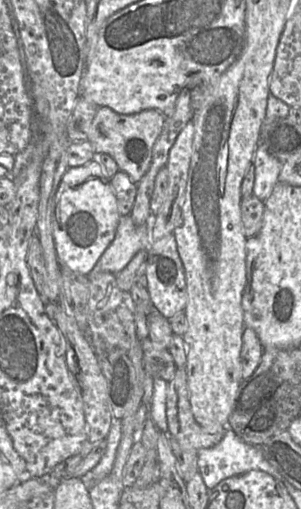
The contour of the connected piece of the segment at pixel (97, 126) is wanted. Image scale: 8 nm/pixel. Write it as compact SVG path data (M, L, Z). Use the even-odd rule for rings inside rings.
M100 106L92 121L88 139L96 153L109 154L116 161L119 170L127 173L138 184L150 167L153 147L162 132L165 119L166 116L156 109L123 115Z

